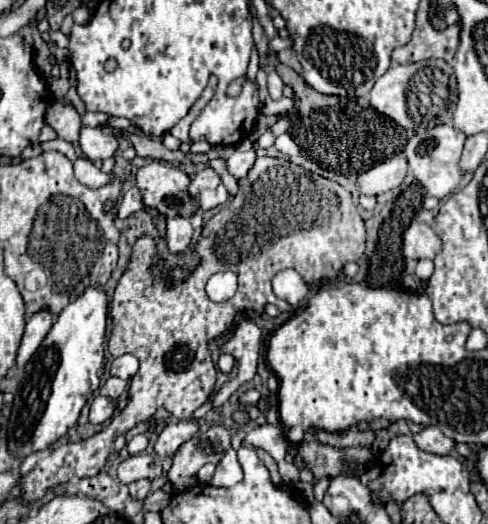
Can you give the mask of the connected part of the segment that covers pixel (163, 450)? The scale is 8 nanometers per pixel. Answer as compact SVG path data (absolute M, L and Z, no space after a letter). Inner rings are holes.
M173 421L169 423L155 441L153 449L159 457L171 457L187 439L191 439L199 431L197 421Z

